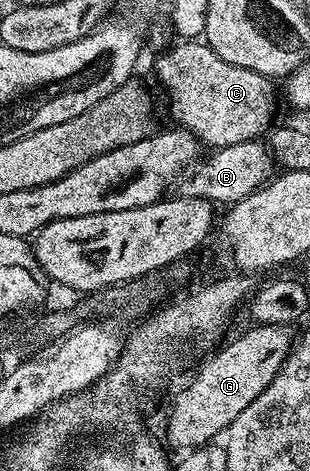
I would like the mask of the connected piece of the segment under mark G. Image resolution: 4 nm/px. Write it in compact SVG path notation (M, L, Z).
M259 324L251 328L253 330L226 343L217 354L210 355L197 368L196 375L173 392L172 403L168 406L169 447L177 446L180 452L189 452L219 439L228 426L238 420L239 414L266 392L270 380L278 376L282 364L292 353L293 331L286 326Z

